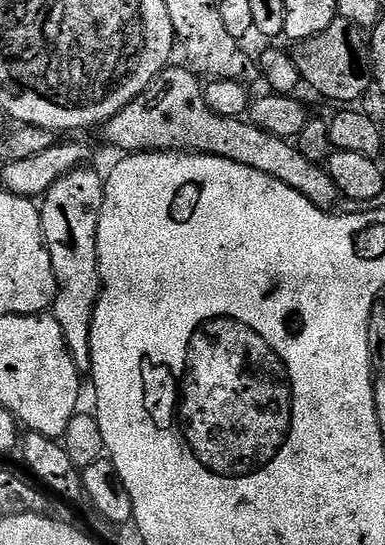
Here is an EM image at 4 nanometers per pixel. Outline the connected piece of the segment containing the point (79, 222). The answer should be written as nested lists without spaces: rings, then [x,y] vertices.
[[[82,165],[75,168],[71,173],[67,173],[63,177],[59,177],[59,181],[55,181],[55,185],[51,185],[51,189],[43,196],[39,203],[39,210],[41,212],[41,232],[45,238],[47,245],[47,253],[51,253],[51,265],[55,269],[55,277],[57,278],[57,296],[51,308],[53,318],[59,321],[59,329],[63,329],[63,337],[67,349],[71,353],[71,357],[75,361],[78,371],[85,373],[89,371],[91,365],[91,321],[95,313],[95,305],[97,298],[101,295],[101,274],[99,273],[99,261],[97,260],[97,234],[99,233],[99,213],[103,209],[103,197],[105,196],[105,179],[97,171],[92,171],[92,166]]]

